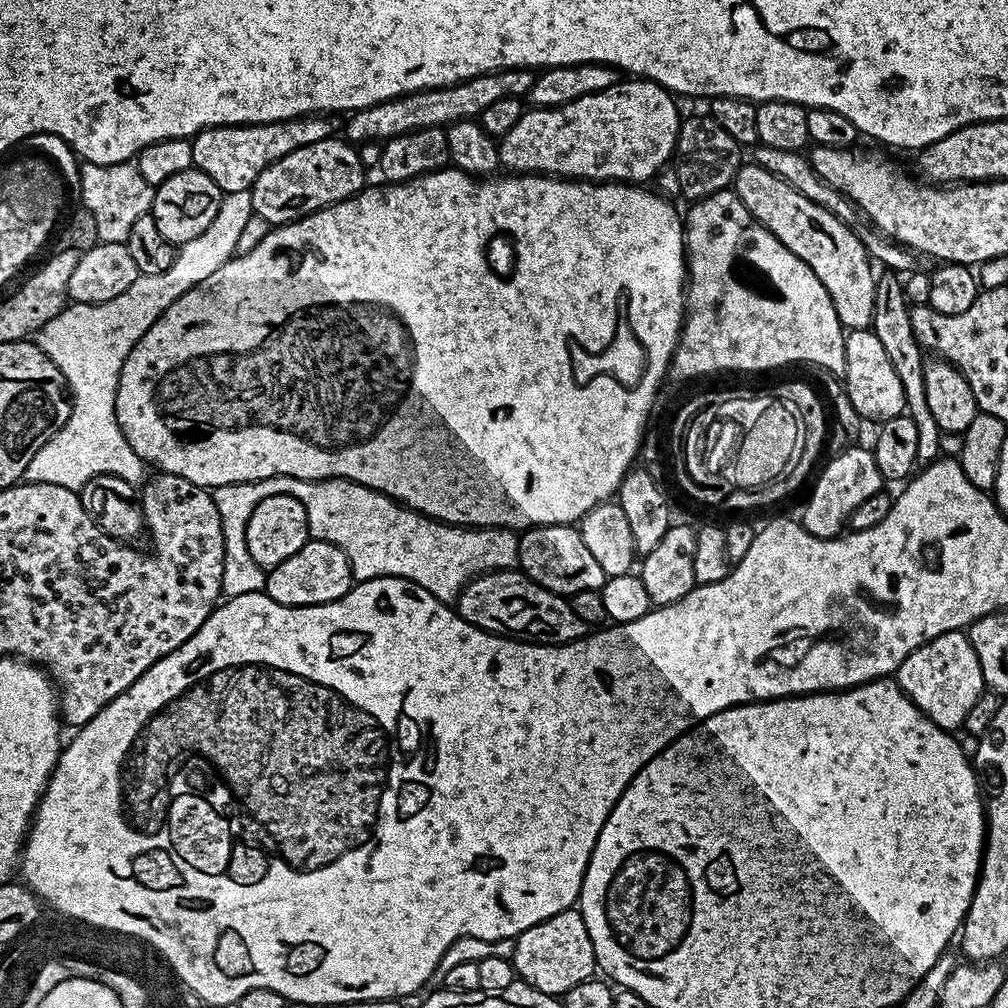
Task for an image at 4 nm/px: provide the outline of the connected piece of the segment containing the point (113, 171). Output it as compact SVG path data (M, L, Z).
M134 162L127 164L89 164L81 163L80 168L80 196L82 206L94 214L94 223L98 225L98 238L106 244L122 244L127 241L130 234L130 226L134 226L134 221L142 218L142 214L152 210L153 185L142 178L138 166Z

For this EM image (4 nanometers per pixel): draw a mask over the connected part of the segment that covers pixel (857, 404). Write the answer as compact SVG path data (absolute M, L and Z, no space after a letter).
M866 328L851 329L844 337L844 353L846 366L842 383L848 387L848 400L853 410L875 422L901 415L905 411L902 382L898 382L898 373L894 371L894 365L876 335Z

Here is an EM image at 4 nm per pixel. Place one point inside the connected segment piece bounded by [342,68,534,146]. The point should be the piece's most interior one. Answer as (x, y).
(434, 107)

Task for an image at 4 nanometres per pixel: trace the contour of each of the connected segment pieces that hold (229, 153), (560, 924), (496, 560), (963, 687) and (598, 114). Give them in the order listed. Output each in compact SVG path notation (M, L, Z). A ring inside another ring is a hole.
M328 114L296 116L293 120L270 122L269 124L227 124L217 128L203 128L197 136L191 137L192 167L206 174L219 186L221 193L251 189L252 183L278 158L286 158L310 142L322 142L337 131L333 117Z
M579 910L554 914L530 926L530 930L515 937L515 942L511 961L517 977L534 986L534 990L542 990L542 994L563 997L565 992L578 986L578 982L586 982L597 975L594 942L590 942L590 930L586 930L586 922Z
M271 476L265 480L243 480L237 484L218 486L217 488L211 489L211 493L214 498L214 506L218 506L218 510L221 514L228 514L228 512L241 512L241 514L247 514L254 510L254 506L258 506L258 502L262 502L262 498L270 498L274 494L286 494L290 498L298 498L298 502L302 502L302 506L306 510L309 537L313 540L330 542L334 546L338 546L338 550L342 550L342 554L346 554L346 558L350 562L353 581L373 580L374 578L382 578L383 576L402 578L403 580L409 580L418 586L422 586L422 590L434 594L434 598L438 598L445 602L456 602L463 589L477 577L483 576L485 573L515 569L520 562L520 536L517 535L513 529L469 528L467 526L445 524L442 520L434 520L430 516L421 516L419 512L413 512L411 508L393 500L392 497L385 496L382 492L376 492L373 488L367 488L361 484L356 484L352 480L299 480L293 476Z
M963 631L947 632L910 653L894 673L895 683L939 728L963 729L966 714L986 690L978 654Z
M624 78L621 79L620 83L610 86L606 90L591 92L582 98L578 98L574 102L566 102L557 108L529 107L522 114L522 118L518 118L518 122L514 122L514 126L510 126L510 130L504 136L499 137L498 147L500 149L500 163L512 174L547 174L570 180L627 182L629 184L643 185L645 182L651 181L653 177L656 176L659 169L667 165L669 161L673 159L676 150L676 139L679 137L679 128L682 121L682 113L680 114L679 110L676 109L676 103L678 103L678 100L673 93L652 80Z

